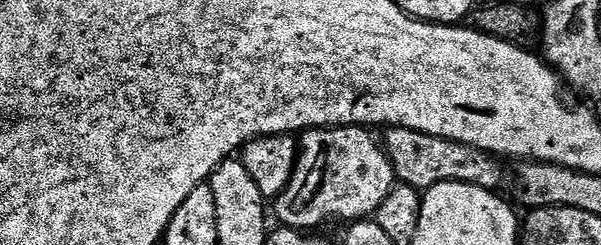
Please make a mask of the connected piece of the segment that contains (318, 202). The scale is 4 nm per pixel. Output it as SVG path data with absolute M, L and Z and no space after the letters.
M315 127L312 131L301 132L300 142L298 144L298 160L294 166L292 177L288 181L288 185L279 193L278 198L273 200L272 215L279 220L277 221L283 227L291 229L318 229L325 219L346 219L345 221L362 221L367 217L373 216L378 206L384 201L384 197L388 197L388 193L396 186L394 178L394 167L390 164L390 158L386 156L385 150L377 138L373 139L371 132L365 127Z

